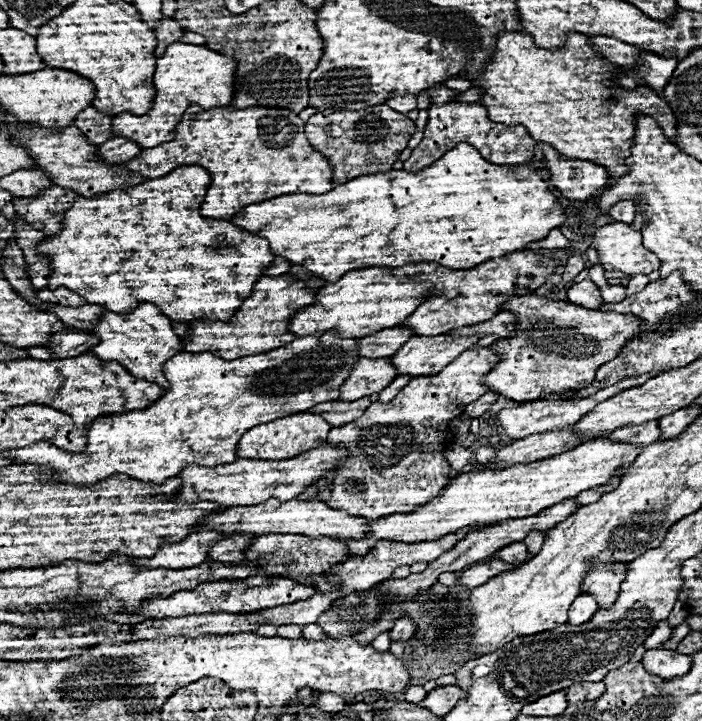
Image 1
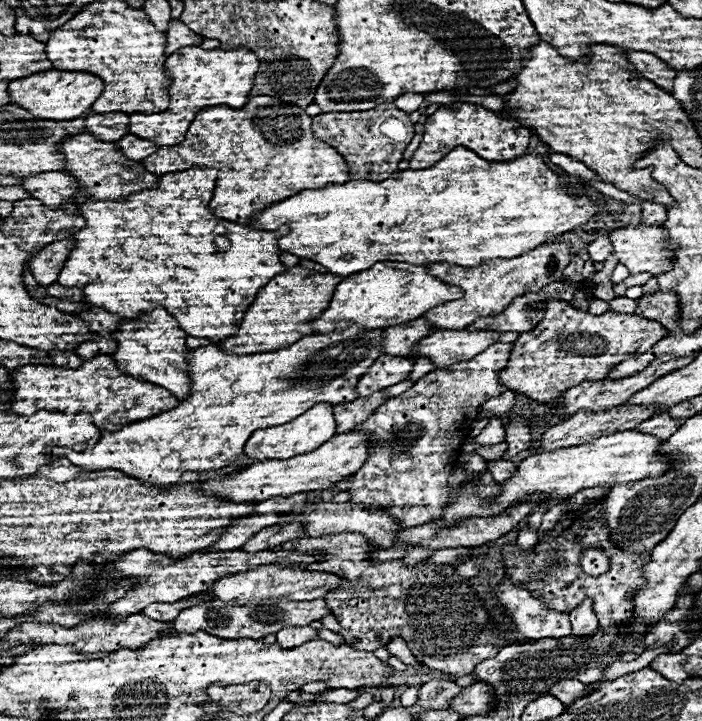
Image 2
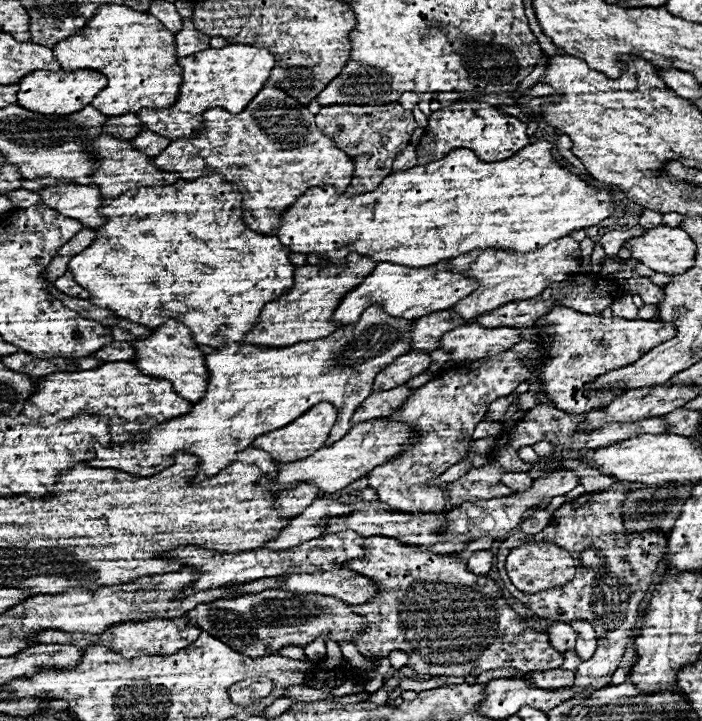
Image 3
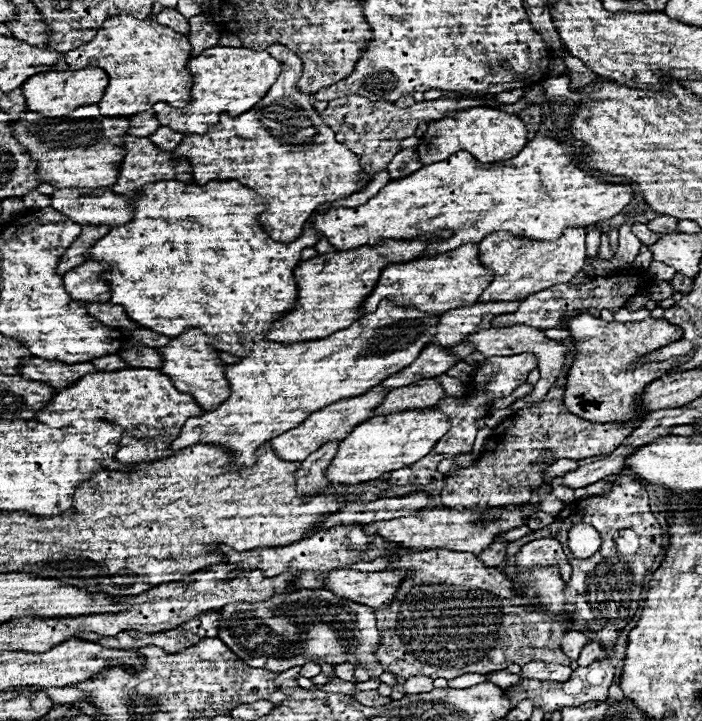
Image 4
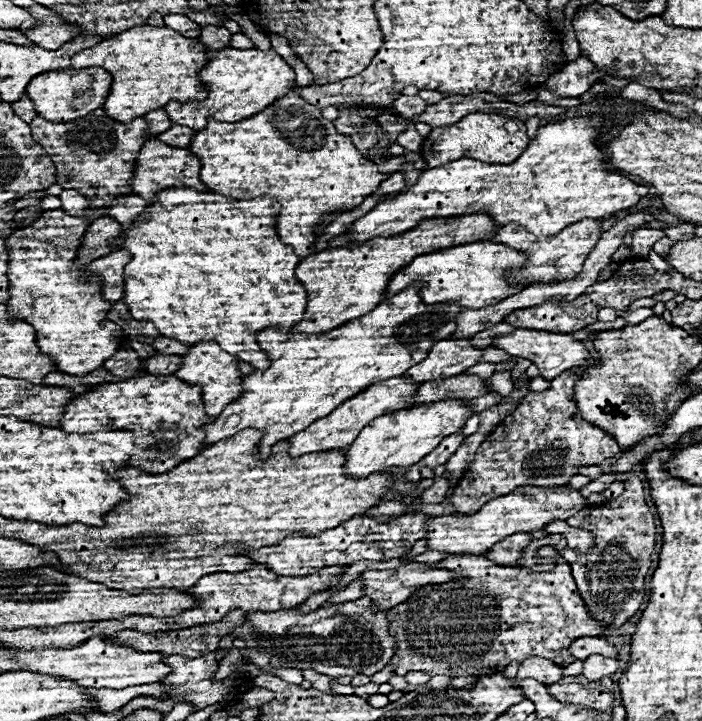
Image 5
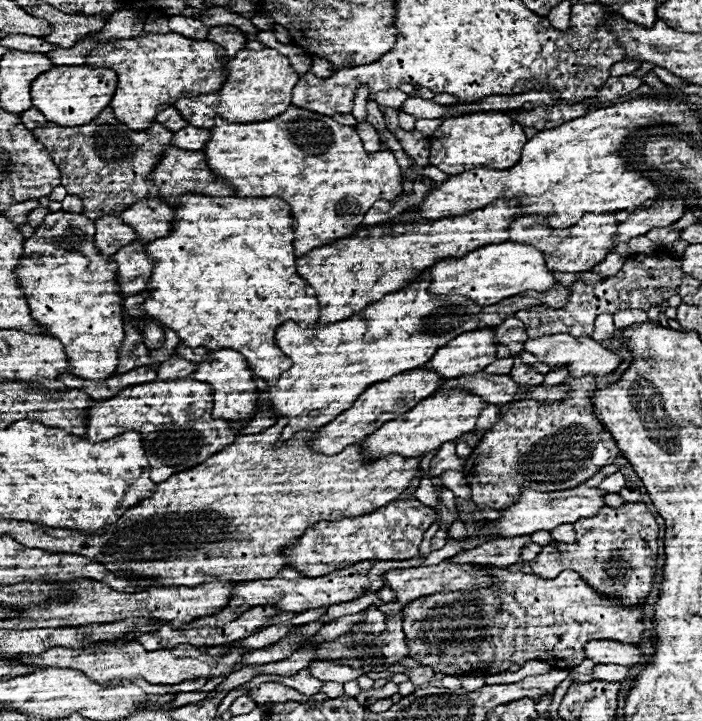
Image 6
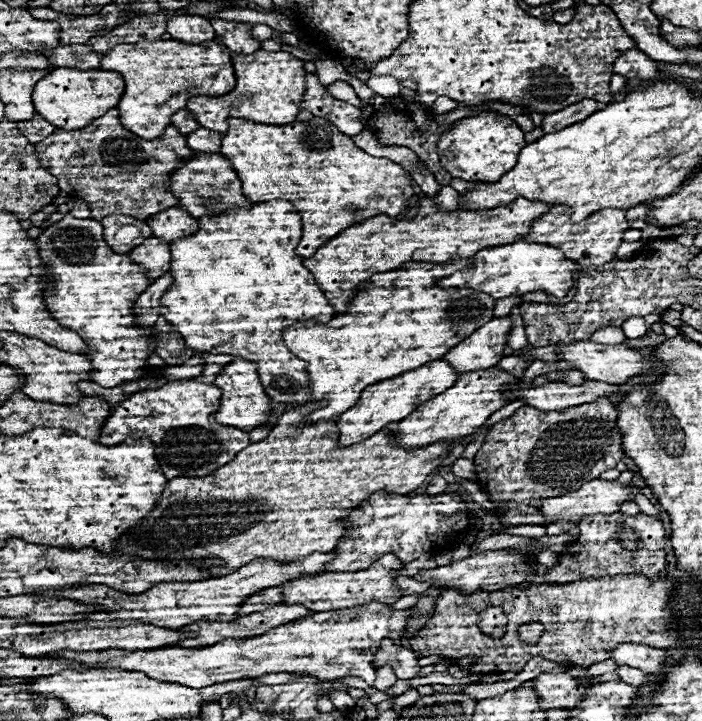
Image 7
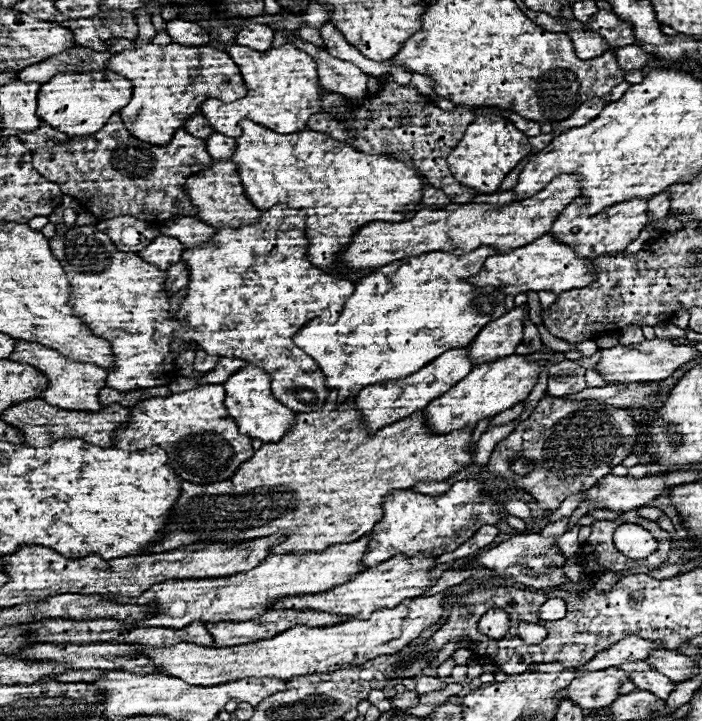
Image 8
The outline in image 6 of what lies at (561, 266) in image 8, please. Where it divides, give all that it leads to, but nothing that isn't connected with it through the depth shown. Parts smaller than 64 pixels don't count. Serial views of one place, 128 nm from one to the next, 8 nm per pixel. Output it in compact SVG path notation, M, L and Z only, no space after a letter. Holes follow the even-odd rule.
M516 242L488 244L474 252L468 252L462 258L436 262L434 266L426 268L426 272L430 274L428 290L432 294L462 294L476 300L480 306L492 306L526 290L548 292L556 288L556 278L546 266L544 254L540 254L540 250L532 246Z

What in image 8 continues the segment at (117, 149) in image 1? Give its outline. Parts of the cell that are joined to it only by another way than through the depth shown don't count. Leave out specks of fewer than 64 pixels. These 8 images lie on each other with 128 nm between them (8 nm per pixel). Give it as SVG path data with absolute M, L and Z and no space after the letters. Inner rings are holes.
M212 134L208 140L206 140L206 148L208 152L212 154L212 158L224 158L224 160L230 160L236 152L236 140L230 138L230 136L224 136L224 134Z

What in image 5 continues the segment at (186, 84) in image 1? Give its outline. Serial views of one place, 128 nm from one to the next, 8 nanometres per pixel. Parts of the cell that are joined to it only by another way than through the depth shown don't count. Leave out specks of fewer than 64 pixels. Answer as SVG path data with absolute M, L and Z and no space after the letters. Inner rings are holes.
M224 48L218 52L216 58L212 58L204 66L200 78L208 90L206 100L170 102L168 106L164 106L174 124L190 126L192 130L202 130L208 126L208 118L216 118L220 122L238 122L242 118L250 118L252 114L264 110L264 106L276 102L276 98L282 98L294 86L296 74L286 64L286 60L272 50L264 52L256 48L252 50ZM228 70L230 70L230 84L224 84L224 80L228 78Z

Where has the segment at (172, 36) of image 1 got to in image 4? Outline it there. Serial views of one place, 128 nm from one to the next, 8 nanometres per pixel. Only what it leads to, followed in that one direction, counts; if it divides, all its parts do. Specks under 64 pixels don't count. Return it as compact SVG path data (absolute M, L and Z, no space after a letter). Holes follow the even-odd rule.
M198 14L194 18L190 18L190 32L188 32L188 40L192 42L192 58L200 56L204 50L214 48L220 40L222 32L218 30L218 26L212 26L210 16L206 14Z

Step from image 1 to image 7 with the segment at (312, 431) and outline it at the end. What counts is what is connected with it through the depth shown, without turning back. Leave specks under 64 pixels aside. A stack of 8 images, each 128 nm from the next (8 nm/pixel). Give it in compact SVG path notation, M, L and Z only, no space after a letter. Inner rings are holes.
M440 358L436 362L428 362L428 364L420 366L420 370L412 370L412 372L396 376L392 380L384 380L384 382L366 386L364 392L360 394L360 400L356 402L356 406L346 410L338 418L340 446L344 448L354 442L362 442L362 440L374 436L376 432L380 432L384 426L404 420L408 414L412 414L412 410L416 410L416 406L420 406L420 404L428 402L430 398L434 398L436 394L442 394L444 390L452 388L452 384L456 384L458 378L460 378L460 372L456 372L444 358Z

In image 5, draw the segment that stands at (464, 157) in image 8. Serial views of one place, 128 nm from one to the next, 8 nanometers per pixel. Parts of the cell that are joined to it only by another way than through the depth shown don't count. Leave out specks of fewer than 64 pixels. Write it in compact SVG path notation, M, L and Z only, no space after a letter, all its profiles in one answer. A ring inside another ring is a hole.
M474 112L474 114L464 116L456 124L450 124L444 128L434 128L430 132L430 136L424 138L422 156L424 156L426 168L444 166L444 164L460 160L464 156L486 162L486 164L510 164L512 160L516 160L522 154L522 150L526 146L528 146L528 136L526 136L524 122L520 122L516 118L506 118L500 114Z

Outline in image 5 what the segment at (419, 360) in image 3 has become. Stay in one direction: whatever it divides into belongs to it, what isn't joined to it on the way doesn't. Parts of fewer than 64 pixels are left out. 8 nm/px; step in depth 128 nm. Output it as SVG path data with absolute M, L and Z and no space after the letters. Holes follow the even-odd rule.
M448 338L432 346L428 358L404 374L416 382L430 382L438 378L452 378L476 366L484 350L472 344L472 338Z

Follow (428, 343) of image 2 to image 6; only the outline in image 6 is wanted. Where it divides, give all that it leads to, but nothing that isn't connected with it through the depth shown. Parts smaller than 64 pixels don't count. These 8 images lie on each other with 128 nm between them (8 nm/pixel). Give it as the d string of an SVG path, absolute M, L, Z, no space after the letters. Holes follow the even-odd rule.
M554 334L554 336L544 336L538 340L528 340L524 342L524 350L532 352L540 362L556 368L568 368L570 376L574 378L582 378L584 374L592 374L592 376L610 376L622 362L622 358L604 348L602 344L598 344L592 338L574 338L570 334Z

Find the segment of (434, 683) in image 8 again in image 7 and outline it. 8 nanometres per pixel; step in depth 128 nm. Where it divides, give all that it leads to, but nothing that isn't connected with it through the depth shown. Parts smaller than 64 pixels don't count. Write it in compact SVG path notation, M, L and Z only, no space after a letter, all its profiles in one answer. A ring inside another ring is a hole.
M384 638L380 650L374 654L374 666L380 668L384 664L390 664L400 680L410 680L420 676L418 658L414 656L414 652L388 642L388 638Z

